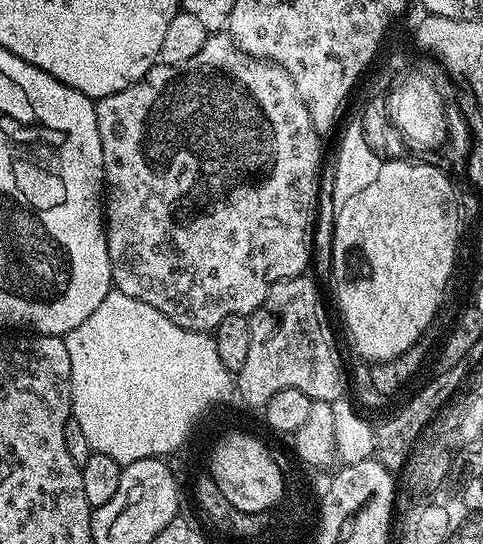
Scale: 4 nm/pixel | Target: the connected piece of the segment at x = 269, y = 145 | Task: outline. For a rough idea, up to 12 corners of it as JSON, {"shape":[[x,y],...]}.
{"shape":[[223,31],[95,101],[111,283],[198,333],[313,261],[319,141]]}

